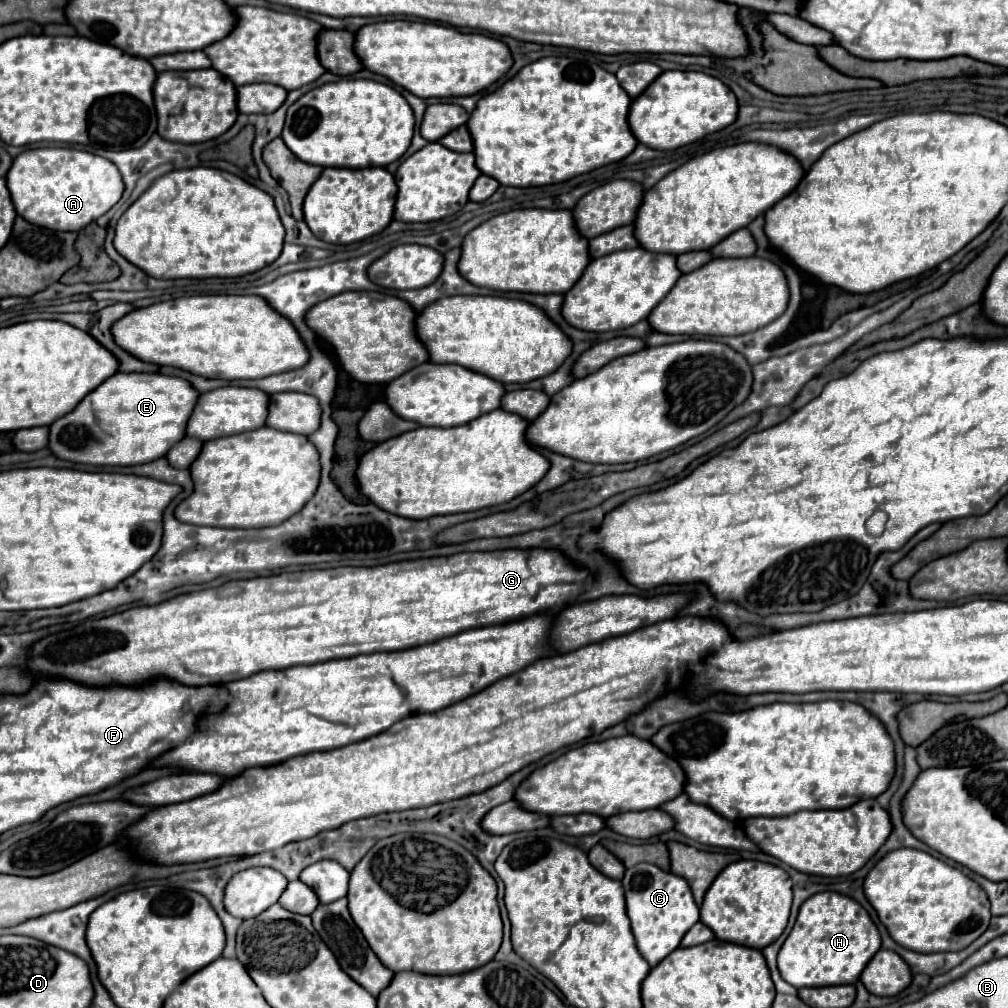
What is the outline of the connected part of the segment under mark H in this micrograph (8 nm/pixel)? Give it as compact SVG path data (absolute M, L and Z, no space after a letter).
M823 891L809 897L797 915L797 921L785 939L777 963L781 977L793 987L853 985L861 971L881 949L881 937L869 913L851 897L837 891Z

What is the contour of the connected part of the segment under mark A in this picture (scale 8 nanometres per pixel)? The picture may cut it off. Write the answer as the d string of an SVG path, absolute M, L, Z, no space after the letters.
M67 147L29 149L15 157L7 175L15 211L29 223L52 231L79 231L105 215L123 195L121 173L107 159Z

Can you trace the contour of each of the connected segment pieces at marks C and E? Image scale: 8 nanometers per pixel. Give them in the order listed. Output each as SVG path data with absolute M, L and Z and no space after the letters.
M637 863L625 871L623 889L627 899L627 915L631 919L631 929L639 947L639 953L655 967L665 955L675 951L689 927L699 921L699 909L693 901L693 893L685 879L667 873L653 863Z
M115 373L89 395L85 395L79 407L49 425L49 449L59 459L97 467L149 463L163 457L173 443L185 437L185 423L189 421L189 411L193 411L193 399L197 399L197 395L199 393L179 377L167 377L159 373Z

